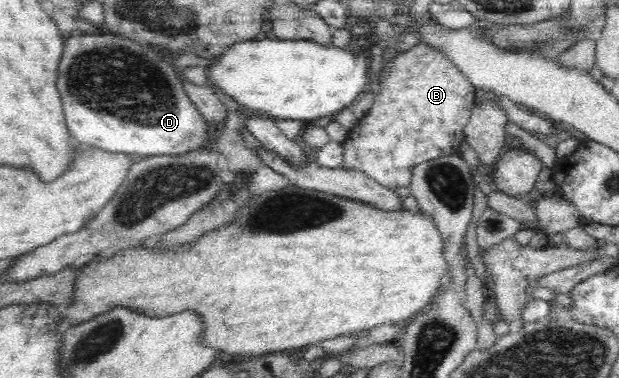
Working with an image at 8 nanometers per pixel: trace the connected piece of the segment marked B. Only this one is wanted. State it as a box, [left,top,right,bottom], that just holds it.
[342,43,476,189]

